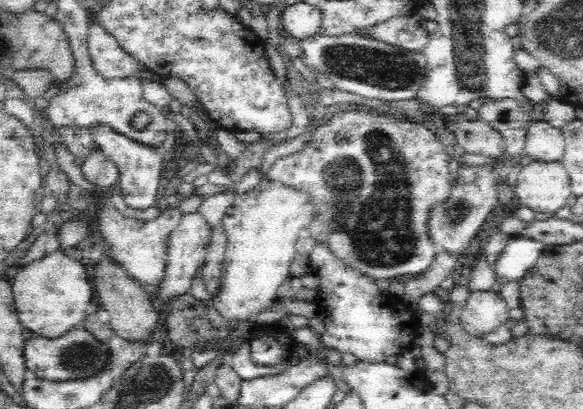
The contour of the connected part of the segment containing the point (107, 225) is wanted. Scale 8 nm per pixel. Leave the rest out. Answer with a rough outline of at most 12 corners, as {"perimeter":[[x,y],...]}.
{"perimeter":[[92,192],[94,221],[112,257],[148,289],[164,278],[176,207],[153,220],[123,216]]}

